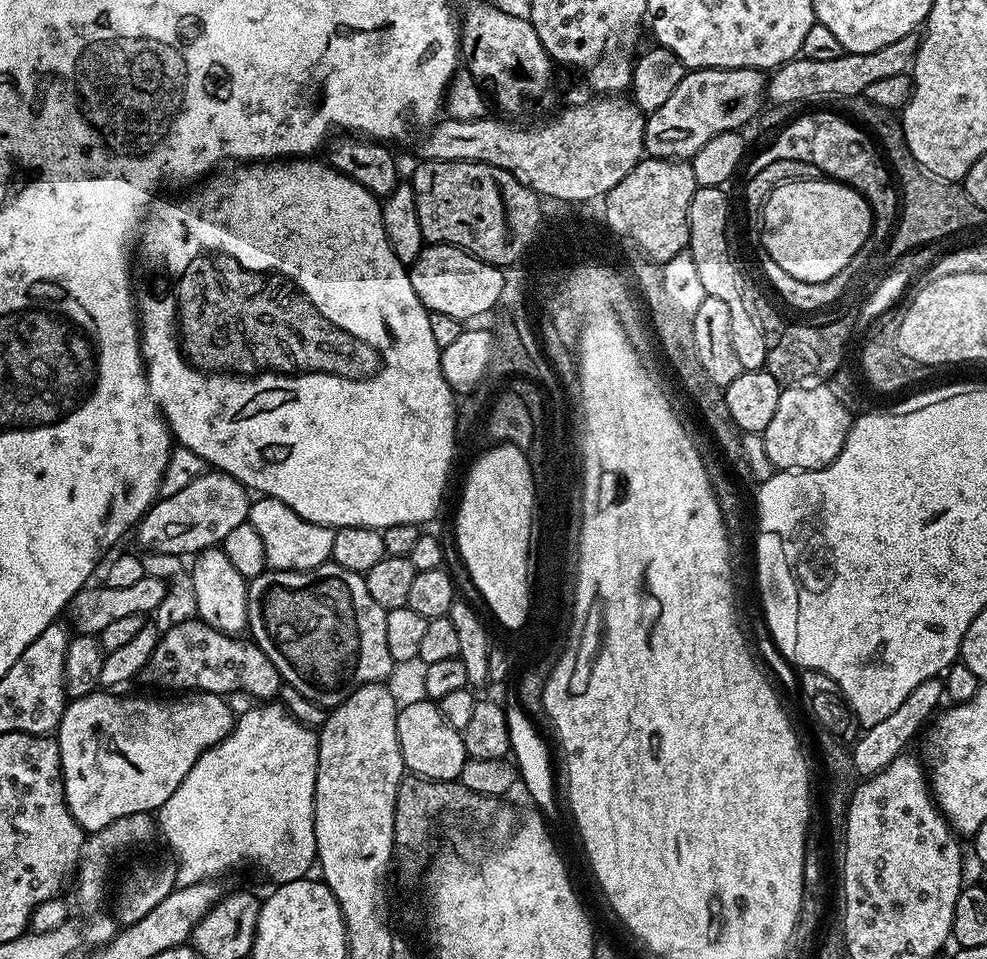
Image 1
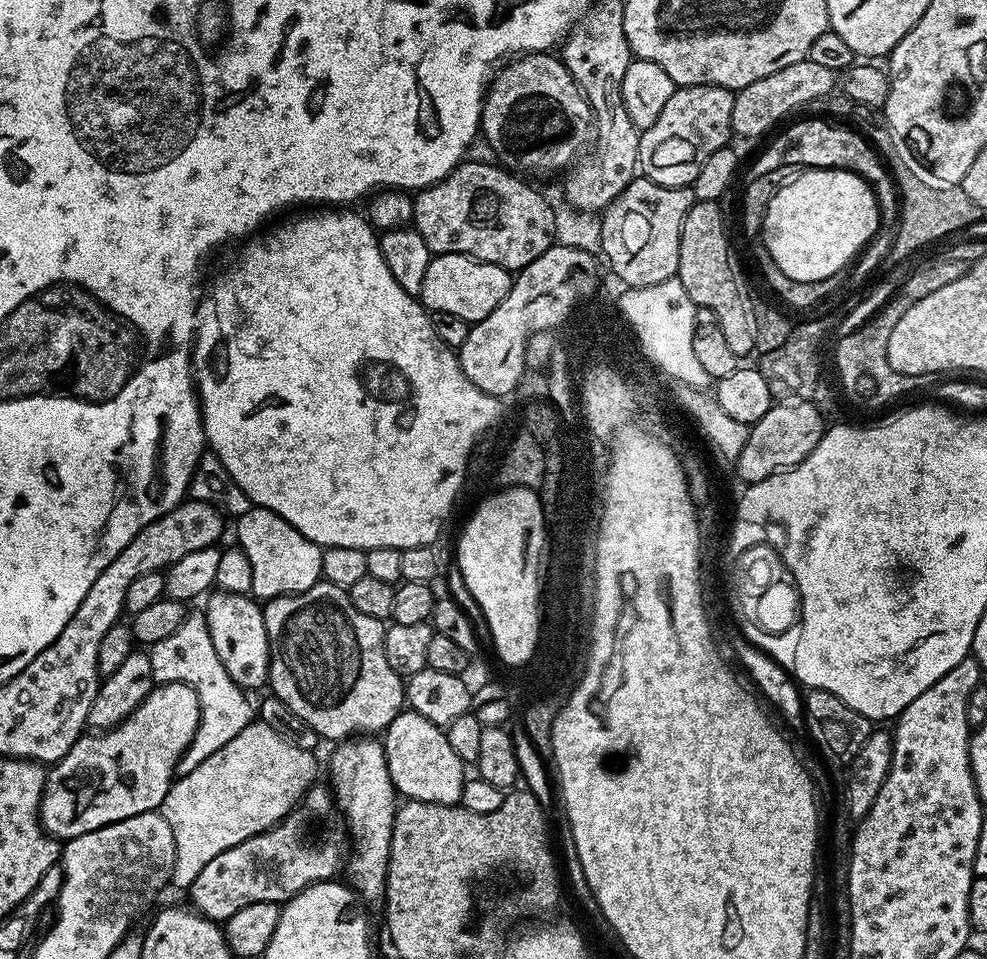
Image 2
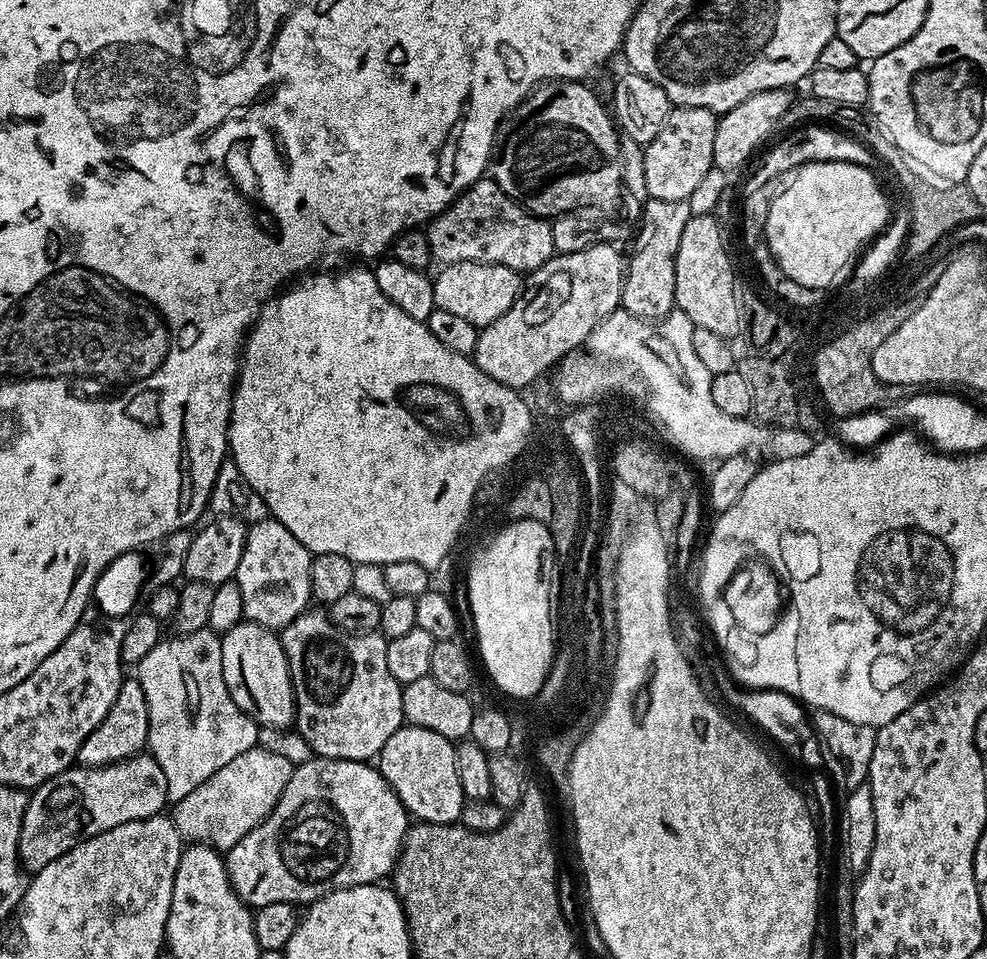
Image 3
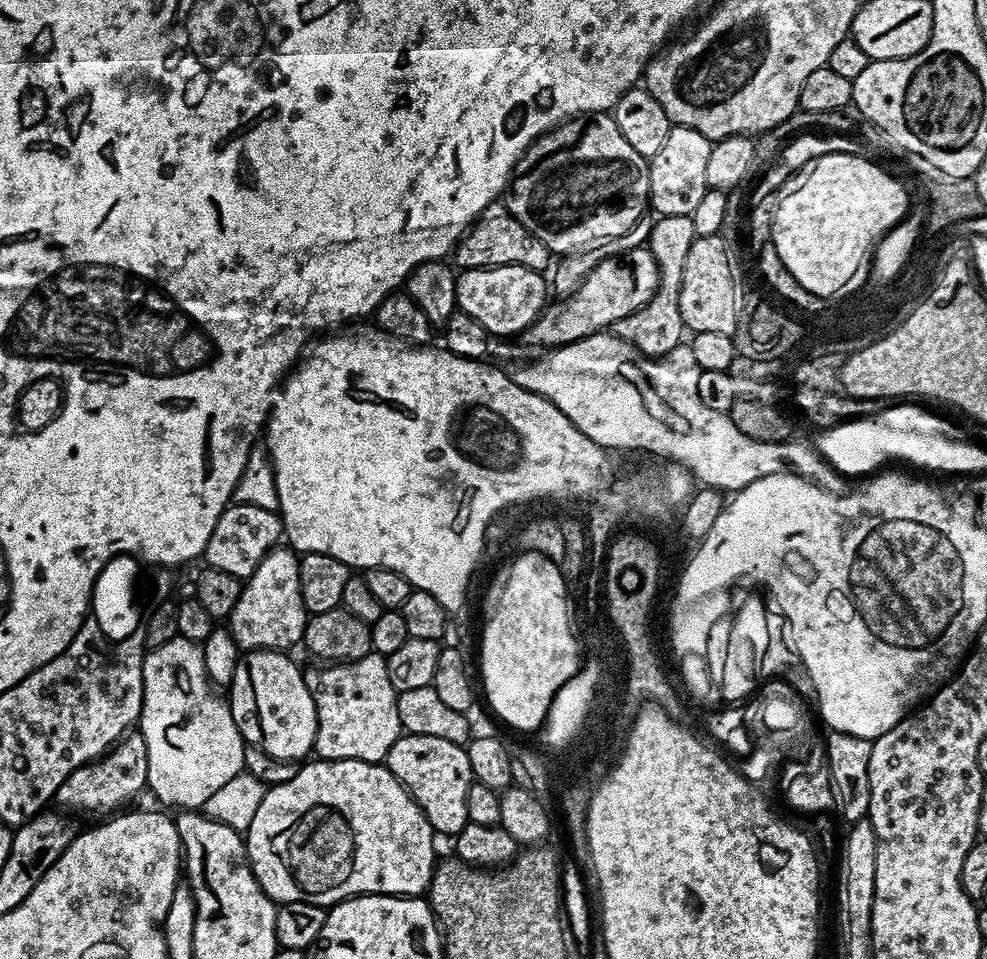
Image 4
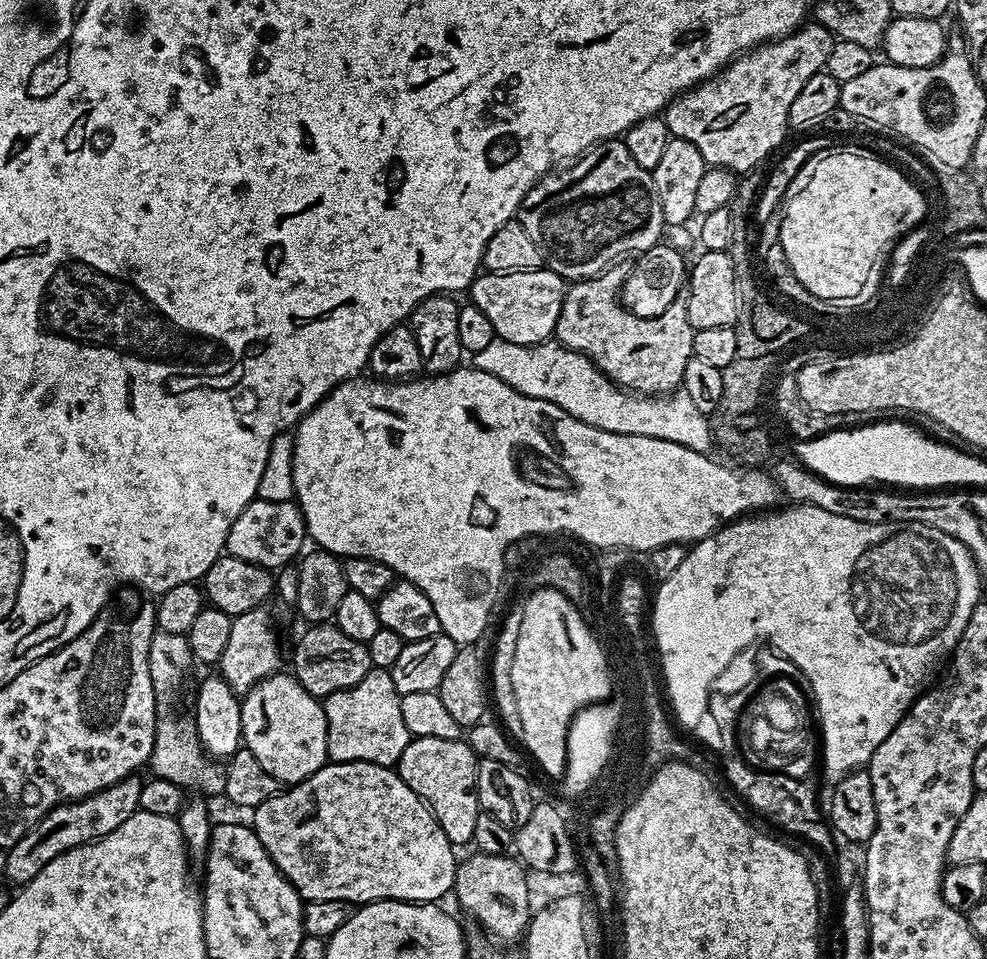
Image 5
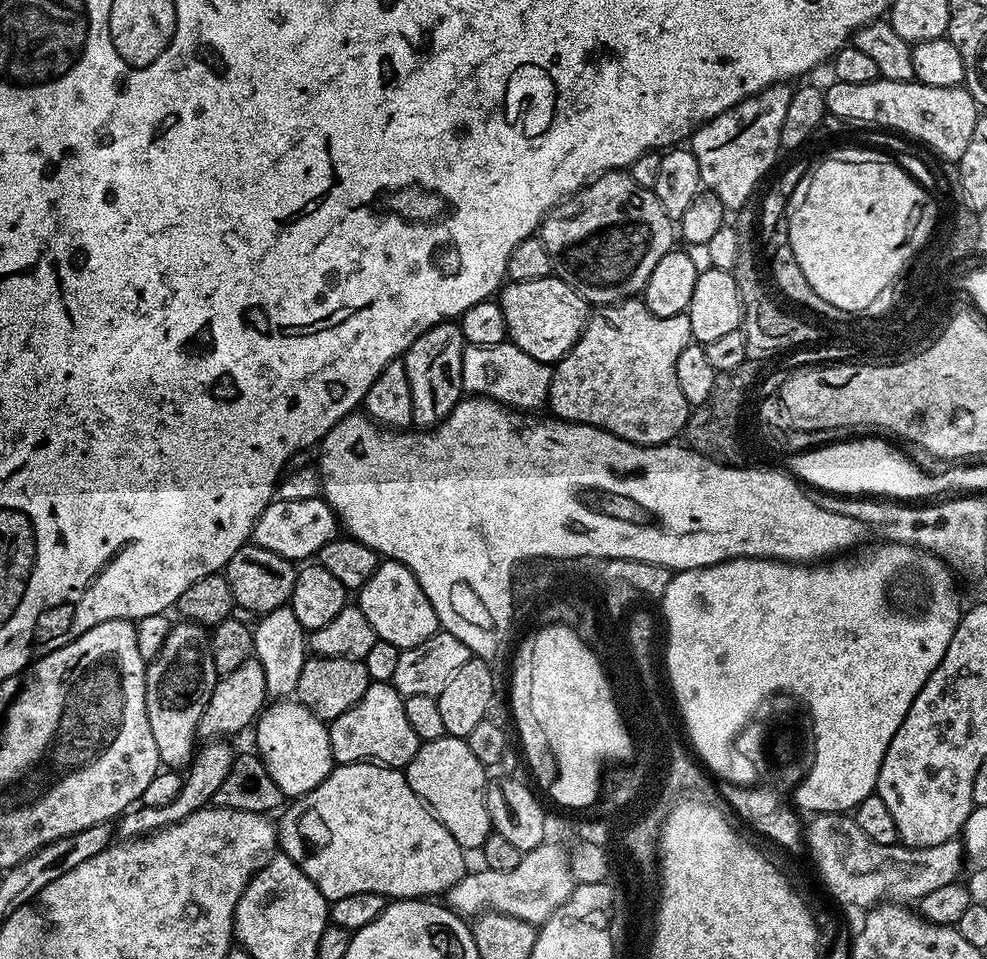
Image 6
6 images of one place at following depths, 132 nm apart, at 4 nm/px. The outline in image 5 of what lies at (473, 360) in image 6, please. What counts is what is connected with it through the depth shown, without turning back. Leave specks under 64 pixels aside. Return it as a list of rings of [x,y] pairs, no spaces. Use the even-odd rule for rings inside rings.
[[[498,338],[494,342],[490,342],[490,346],[475,352],[474,366],[486,374],[494,374],[494,378],[506,382],[506,386],[510,386],[530,398],[542,398],[546,402],[554,402],[554,406],[566,410],[566,414],[570,414],[576,420],[586,422],[598,430],[610,430],[614,434],[662,438],[666,442],[678,442],[678,446],[686,446],[690,450],[705,454],[713,451],[711,448],[714,448],[714,441],[709,417],[702,410],[698,410],[698,406],[694,406],[690,394],[686,394],[683,390],[659,396],[646,396],[630,392],[628,389],[615,384],[609,376],[604,375],[597,368],[594,360],[580,352],[570,350],[562,343],[545,342],[532,346],[522,346]]]

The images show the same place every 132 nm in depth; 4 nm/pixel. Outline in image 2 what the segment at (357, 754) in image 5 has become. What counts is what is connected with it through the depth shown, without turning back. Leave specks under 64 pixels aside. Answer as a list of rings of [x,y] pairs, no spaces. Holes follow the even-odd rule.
[[[321,579],[319,584],[310,586],[310,590],[302,590],[298,594],[279,596],[267,601],[263,605],[263,609],[268,645],[272,655],[272,661],[268,667],[268,684],[270,685],[271,695],[282,698],[282,702],[286,702],[286,706],[290,706],[290,710],[294,710],[294,714],[298,714],[298,718],[302,718],[302,722],[306,722],[325,741],[339,742],[355,737],[357,734],[383,733],[384,729],[388,727],[388,723],[401,712],[406,704],[404,698],[405,681],[397,672],[390,670],[390,662],[386,662],[386,650],[384,649],[385,621],[370,618],[370,614],[362,614],[362,610],[358,610],[358,606],[354,606],[354,602],[350,602],[346,588],[334,586],[326,579]]]

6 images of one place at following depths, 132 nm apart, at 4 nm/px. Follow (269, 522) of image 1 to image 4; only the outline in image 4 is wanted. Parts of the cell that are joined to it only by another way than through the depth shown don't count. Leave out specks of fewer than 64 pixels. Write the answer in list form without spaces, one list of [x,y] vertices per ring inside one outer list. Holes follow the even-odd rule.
[[[275,546],[243,581],[240,597],[232,615],[227,617],[226,627],[244,652],[257,652],[260,648],[292,650],[295,644],[303,641],[309,615],[300,589],[300,556],[291,547]]]

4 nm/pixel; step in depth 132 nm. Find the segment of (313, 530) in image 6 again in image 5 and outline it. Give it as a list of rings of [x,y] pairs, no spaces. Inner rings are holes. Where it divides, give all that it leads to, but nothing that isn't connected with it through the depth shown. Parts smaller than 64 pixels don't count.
[[[257,498],[231,524],[225,551],[227,555],[242,558],[243,561],[254,562],[269,570],[278,570],[291,563],[303,551],[306,539],[304,516],[298,504],[293,501],[266,502]]]

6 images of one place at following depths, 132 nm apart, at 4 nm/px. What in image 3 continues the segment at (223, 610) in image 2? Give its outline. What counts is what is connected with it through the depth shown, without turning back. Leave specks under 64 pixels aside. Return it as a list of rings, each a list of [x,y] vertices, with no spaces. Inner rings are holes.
[[[243,619],[220,636],[220,645],[222,678],[226,678],[230,698],[257,724],[265,728],[288,728],[296,718],[296,699],[279,635],[273,629]]]

